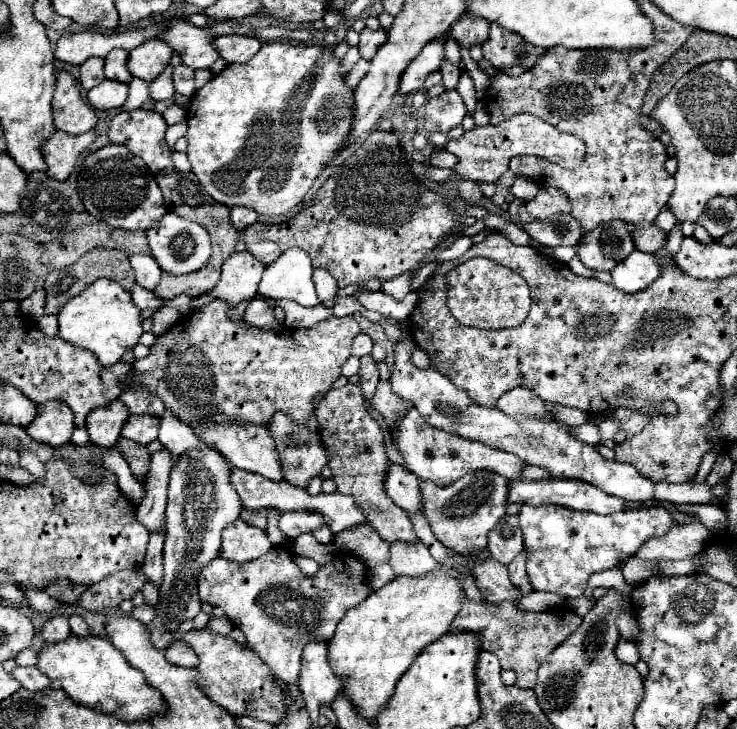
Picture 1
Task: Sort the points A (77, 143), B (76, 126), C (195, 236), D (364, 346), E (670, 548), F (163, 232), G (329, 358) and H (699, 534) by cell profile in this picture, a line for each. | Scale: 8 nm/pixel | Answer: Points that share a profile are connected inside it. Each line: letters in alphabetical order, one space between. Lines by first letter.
A
B
C F
D
E H
G

